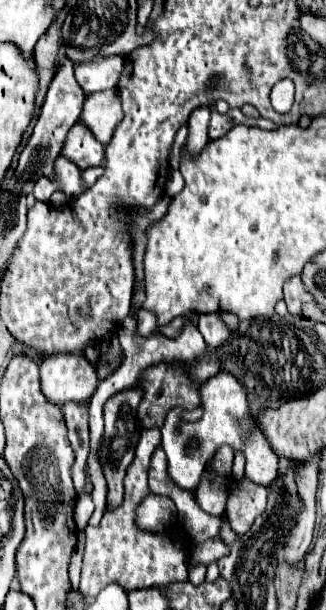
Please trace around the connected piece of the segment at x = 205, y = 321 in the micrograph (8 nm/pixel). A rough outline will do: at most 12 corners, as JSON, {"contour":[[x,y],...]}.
{"contour":[[219,313],[199,315],[199,331],[209,347],[223,345],[231,331]]}

